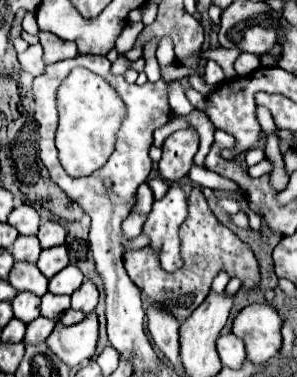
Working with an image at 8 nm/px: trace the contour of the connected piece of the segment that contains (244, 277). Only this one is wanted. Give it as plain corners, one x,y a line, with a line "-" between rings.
192,198
192,206
188,206
188,210
190,214
180,228
180,256
184,266
180,266
174,274
160,268
158,258
150,248
124,254
124,266
130,280
144,292
144,296
148,296
148,300
162,304
178,320
186,320
190,312
194,312
202,304
218,272
226,272
230,278
240,278
242,288
248,290
254,290
260,284
260,270
254,252
230,228
218,222
218,218
206,204
206,198

